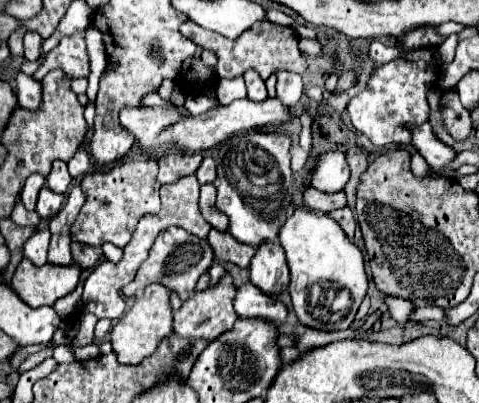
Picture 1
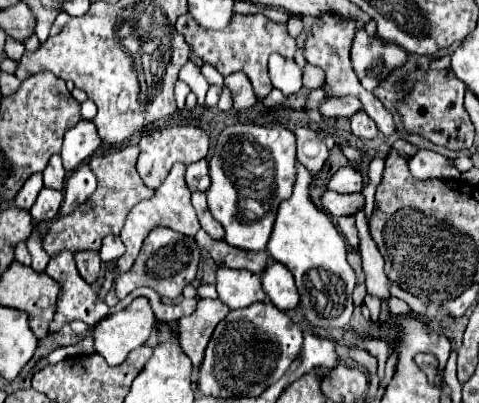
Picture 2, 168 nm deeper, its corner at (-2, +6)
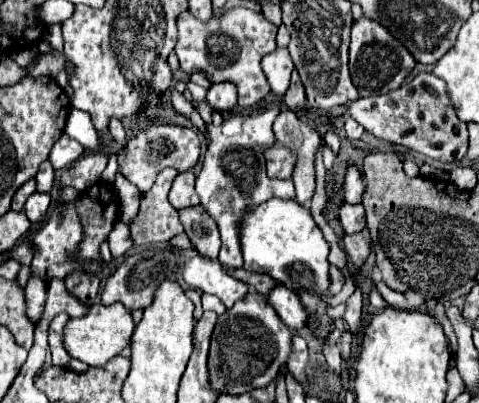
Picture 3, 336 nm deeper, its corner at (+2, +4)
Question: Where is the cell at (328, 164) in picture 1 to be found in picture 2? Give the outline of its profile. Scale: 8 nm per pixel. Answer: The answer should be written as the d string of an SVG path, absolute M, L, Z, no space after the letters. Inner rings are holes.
M343 166L339 168L331 178L329 178L329 184L327 184L329 190L335 190L335 192L361 192L363 188L363 178L359 174L359 170L355 170L353 166Z

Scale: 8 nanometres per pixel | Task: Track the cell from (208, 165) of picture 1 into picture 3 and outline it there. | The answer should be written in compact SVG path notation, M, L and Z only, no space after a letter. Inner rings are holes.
M191 170L181 172L171 186L169 192L169 202L175 210L183 210L183 208L191 208L199 204L199 196L195 192L195 174Z

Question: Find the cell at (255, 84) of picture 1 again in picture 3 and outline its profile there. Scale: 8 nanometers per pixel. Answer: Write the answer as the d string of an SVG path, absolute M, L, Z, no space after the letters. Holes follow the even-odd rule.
M229 82L211 84L211 88L207 90L207 102L217 112L229 112L237 104L237 90Z

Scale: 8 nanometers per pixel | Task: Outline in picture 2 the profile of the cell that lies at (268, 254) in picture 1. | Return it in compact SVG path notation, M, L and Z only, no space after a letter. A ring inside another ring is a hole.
M271 260L271 264L259 274L259 278L265 294L279 310L289 310L299 304L299 294L295 288L293 274L289 274L289 268L285 264Z

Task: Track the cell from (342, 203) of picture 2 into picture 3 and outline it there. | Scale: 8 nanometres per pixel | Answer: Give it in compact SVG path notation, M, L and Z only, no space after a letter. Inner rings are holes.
M343 204L339 210L339 220L345 234L355 234L365 228L365 208L363 204Z

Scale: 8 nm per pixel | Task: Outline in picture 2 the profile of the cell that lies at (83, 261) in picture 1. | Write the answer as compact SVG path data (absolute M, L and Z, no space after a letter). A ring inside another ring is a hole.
M79 250L75 254L75 262L77 262L77 270L81 274L81 278L85 278L85 282L95 282L101 270L101 256L97 250Z

